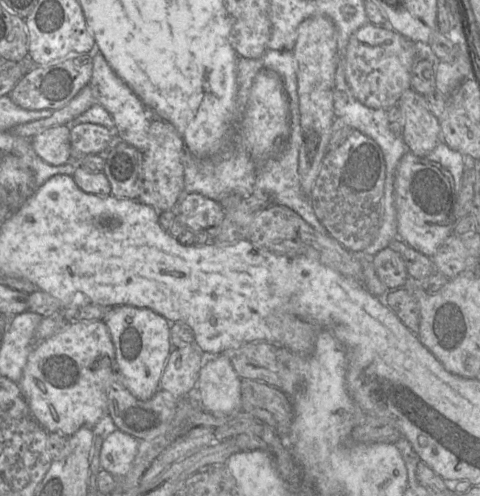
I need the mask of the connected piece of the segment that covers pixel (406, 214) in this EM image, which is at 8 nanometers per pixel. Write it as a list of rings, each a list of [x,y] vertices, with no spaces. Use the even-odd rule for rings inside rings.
[[[443,141],[426,156],[417,156],[407,151],[397,166],[395,207],[398,237],[416,251],[430,258],[453,233],[454,203],[464,170],[464,156],[451,149]]]

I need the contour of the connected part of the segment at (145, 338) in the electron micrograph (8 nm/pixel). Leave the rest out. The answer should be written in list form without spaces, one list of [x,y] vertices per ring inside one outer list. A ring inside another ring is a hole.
[[[118,306],[103,320],[113,341],[118,372],[125,387],[138,399],[148,400],[160,390],[160,380],[167,359],[173,349],[170,326],[165,317],[150,308]]]

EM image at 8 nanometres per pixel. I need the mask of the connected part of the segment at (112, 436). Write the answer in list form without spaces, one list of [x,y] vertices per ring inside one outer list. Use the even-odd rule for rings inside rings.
[[[119,429],[111,432],[100,450],[100,466],[116,479],[124,477],[137,455],[139,440]]]

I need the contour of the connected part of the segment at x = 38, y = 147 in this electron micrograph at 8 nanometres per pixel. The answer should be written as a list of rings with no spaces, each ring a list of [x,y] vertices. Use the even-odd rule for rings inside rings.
[[[70,125],[49,127],[31,138],[34,152],[46,163],[60,166],[71,161]]]

